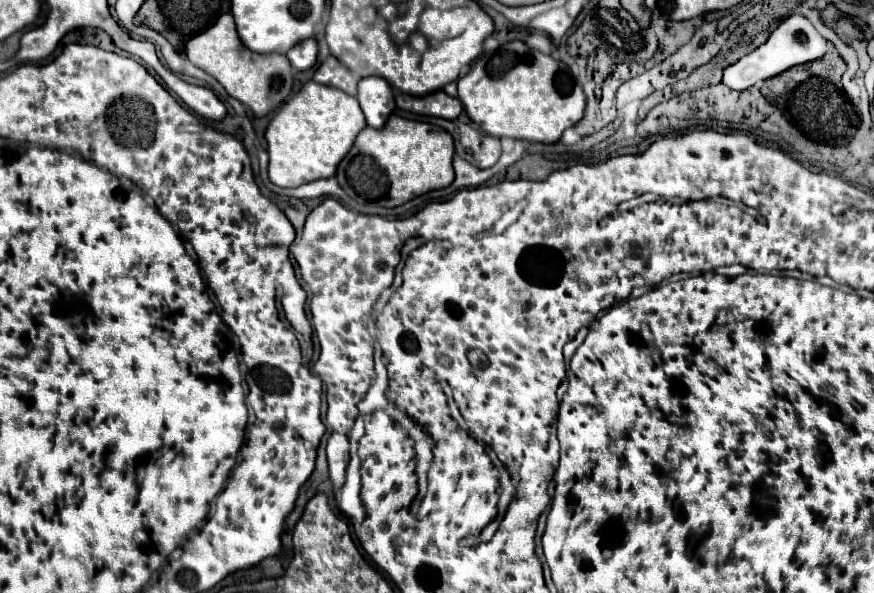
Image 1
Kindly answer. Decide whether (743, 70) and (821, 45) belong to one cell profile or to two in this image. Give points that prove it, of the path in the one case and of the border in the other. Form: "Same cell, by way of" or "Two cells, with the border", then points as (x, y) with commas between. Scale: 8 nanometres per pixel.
Same cell, by way of (782, 54)

